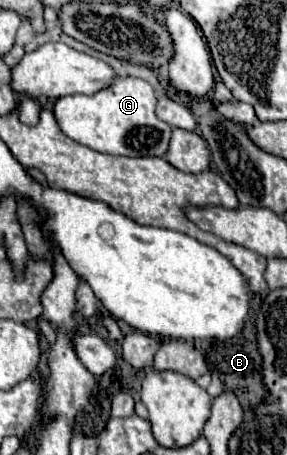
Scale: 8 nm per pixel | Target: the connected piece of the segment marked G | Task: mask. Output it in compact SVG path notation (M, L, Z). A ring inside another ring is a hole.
M118 77L114 85L96 95L66 95L54 105L60 129L94 151L126 157L164 157L172 127L156 117L156 93L150 83L134 77Z

